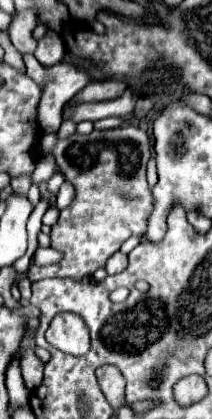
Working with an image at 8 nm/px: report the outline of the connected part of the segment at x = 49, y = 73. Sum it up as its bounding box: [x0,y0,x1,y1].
[24,53,90,133]

